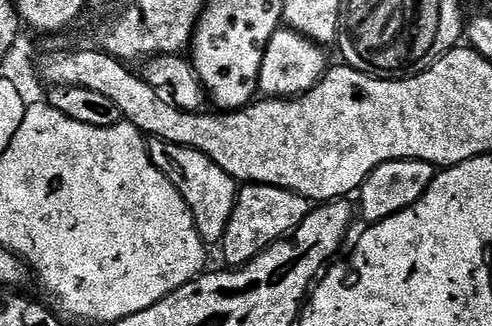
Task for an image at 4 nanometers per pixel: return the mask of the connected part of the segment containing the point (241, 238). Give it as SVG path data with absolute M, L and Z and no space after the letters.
M244 184L237 189L236 203L230 212L230 220L226 224L226 232L222 249L229 267L245 266L250 260L257 258L266 248L270 248L280 238L287 238L293 230L306 220L310 203L298 192L278 188L270 184Z

